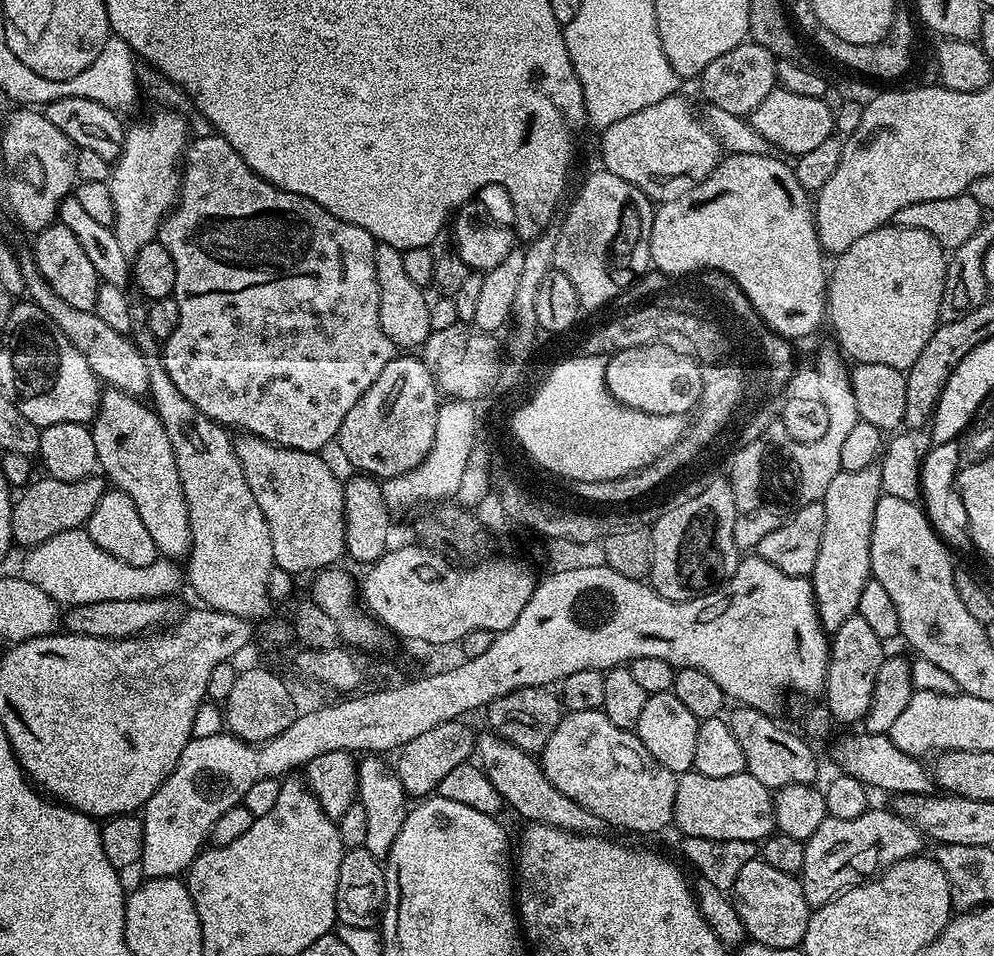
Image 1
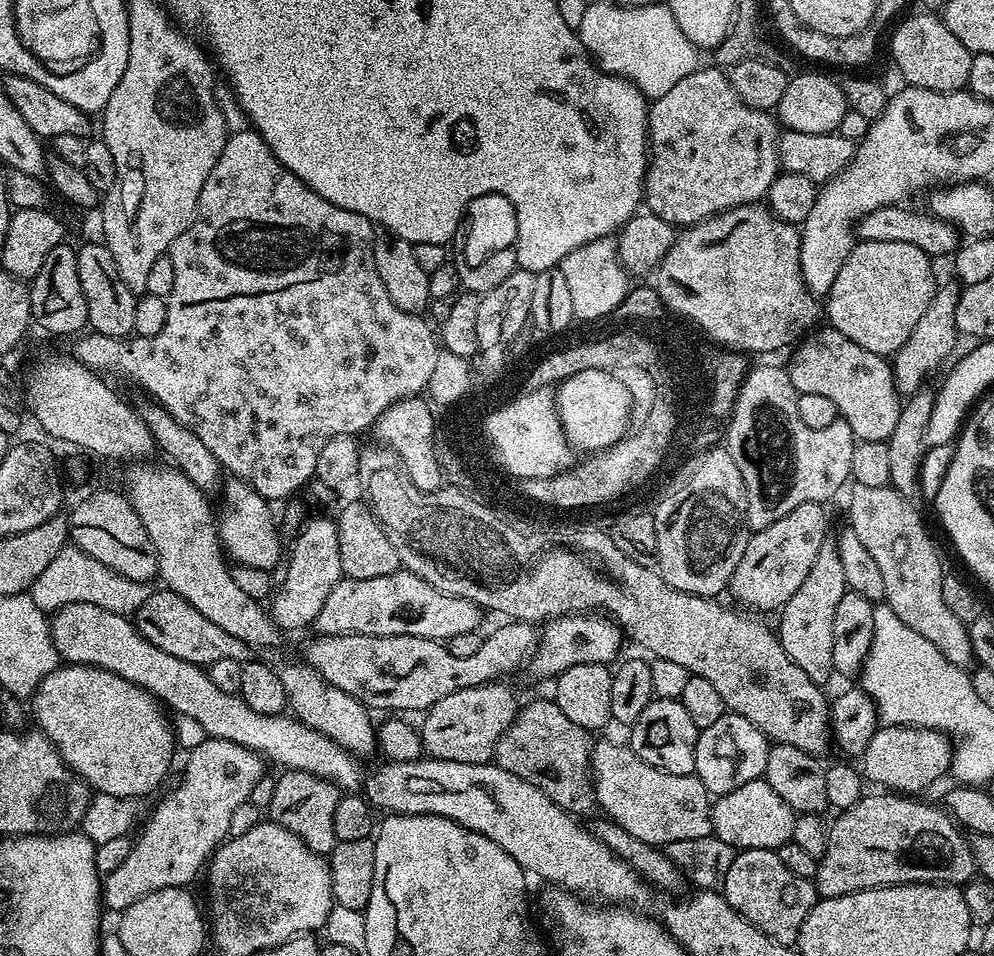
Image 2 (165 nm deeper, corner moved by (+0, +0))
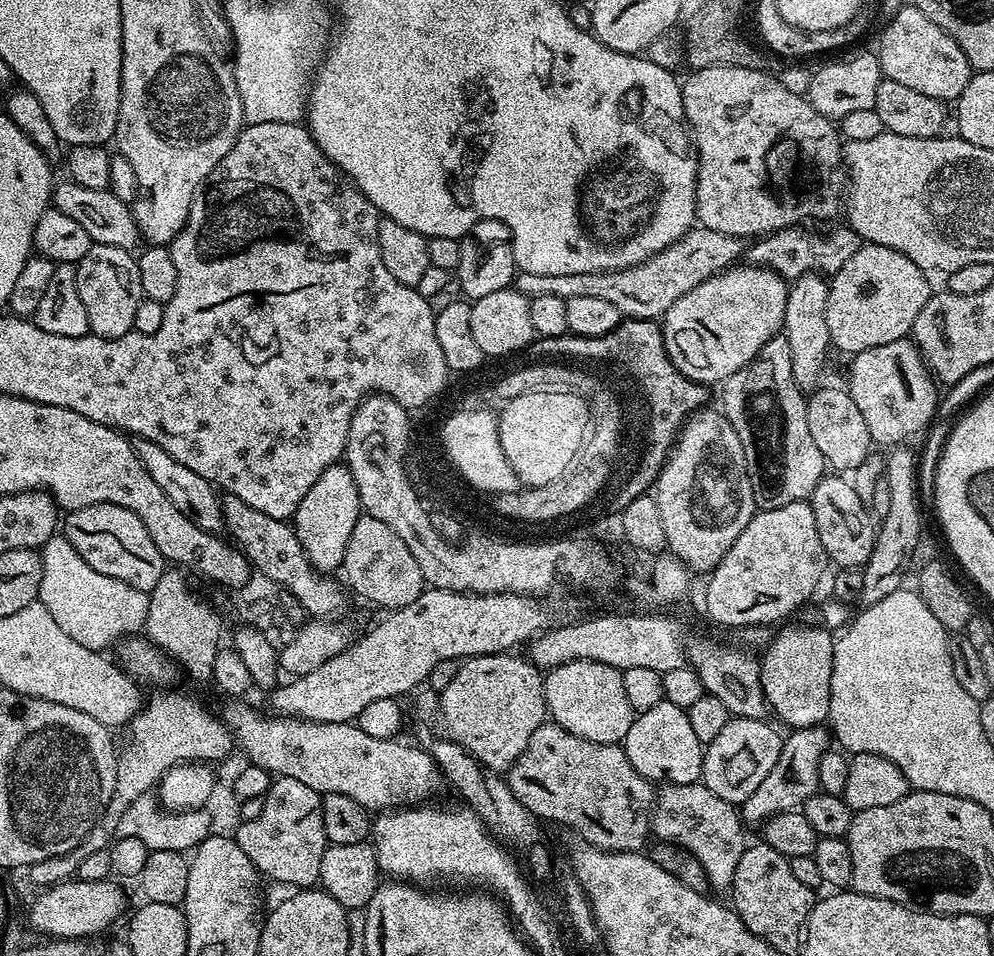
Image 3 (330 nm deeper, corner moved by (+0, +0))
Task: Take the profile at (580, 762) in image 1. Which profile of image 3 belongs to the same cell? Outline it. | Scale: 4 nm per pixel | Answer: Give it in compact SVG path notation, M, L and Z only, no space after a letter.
M702 782L666 784L655 797L651 835L657 841L690 850L690 854L702 862L702 870L706 870L706 878L713 889L731 889L734 870L738 870L738 858L742 858L746 847L744 831L746 825L740 818L737 805L718 798L718 794Z

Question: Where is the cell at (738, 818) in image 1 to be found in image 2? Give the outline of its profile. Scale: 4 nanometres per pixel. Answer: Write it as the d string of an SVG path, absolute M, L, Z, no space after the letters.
M761 778L730 790L730 794L712 800L712 835L737 850L745 848L781 848L794 834L796 811Z

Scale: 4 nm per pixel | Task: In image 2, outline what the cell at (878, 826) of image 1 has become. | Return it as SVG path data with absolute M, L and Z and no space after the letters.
M865 794L854 806L843 809L828 830L826 854L818 858L814 883L821 897L845 896L864 888L886 884L950 884L963 886L977 875L976 859L969 837L939 803L923 804L904 794Z

